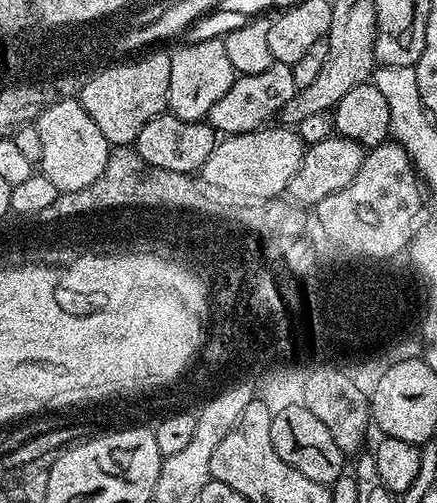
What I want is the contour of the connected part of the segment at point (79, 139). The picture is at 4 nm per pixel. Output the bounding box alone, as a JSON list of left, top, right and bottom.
[34,97,110,194]

